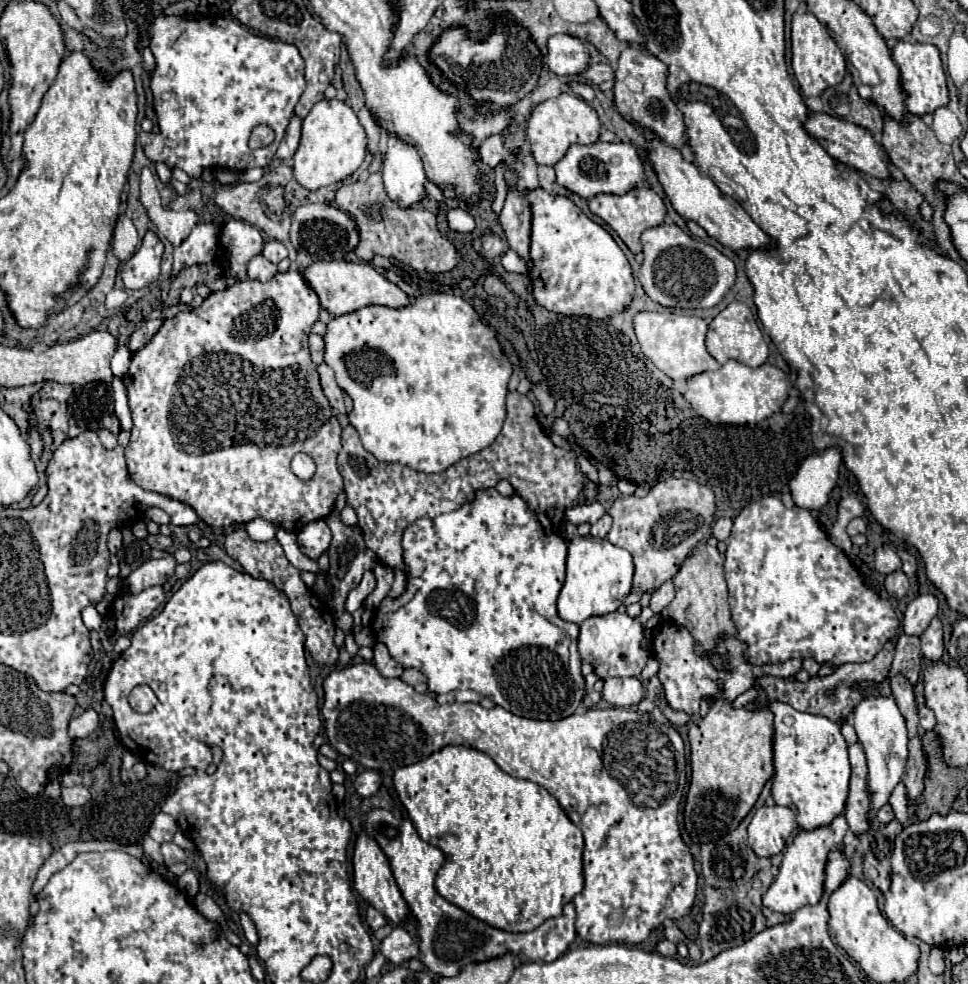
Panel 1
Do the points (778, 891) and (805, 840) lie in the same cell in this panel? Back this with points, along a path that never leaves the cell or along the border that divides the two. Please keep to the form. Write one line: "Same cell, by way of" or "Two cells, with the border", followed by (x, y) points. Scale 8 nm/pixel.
Same cell, by way of (790, 866)

